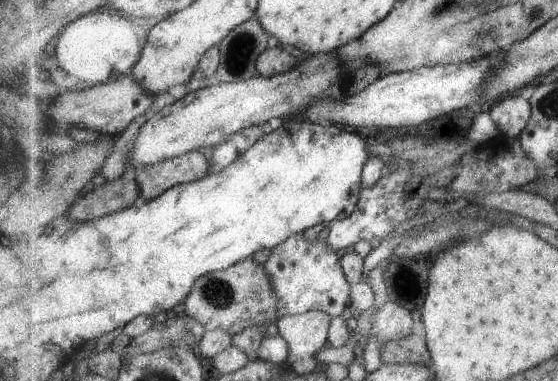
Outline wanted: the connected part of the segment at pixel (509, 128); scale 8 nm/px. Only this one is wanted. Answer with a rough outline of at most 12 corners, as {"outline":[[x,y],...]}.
{"outline":[[505,96],[489,110],[501,137],[519,138],[530,100]]}

